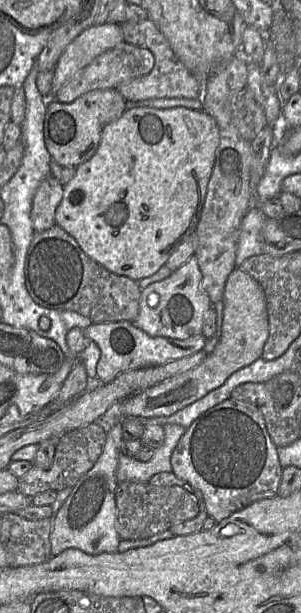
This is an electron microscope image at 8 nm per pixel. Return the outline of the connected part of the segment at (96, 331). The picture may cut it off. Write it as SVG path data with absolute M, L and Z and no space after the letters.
M128 321L92 323L83 332L85 337L95 342L101 351L100 359L96 366L96 380L91 380L91 382L99 384L108 384L120 374L130 370L163 365L192 355L203 350L207 340L203 334L183 340L168 337L152 337L138 328L135 323Z

